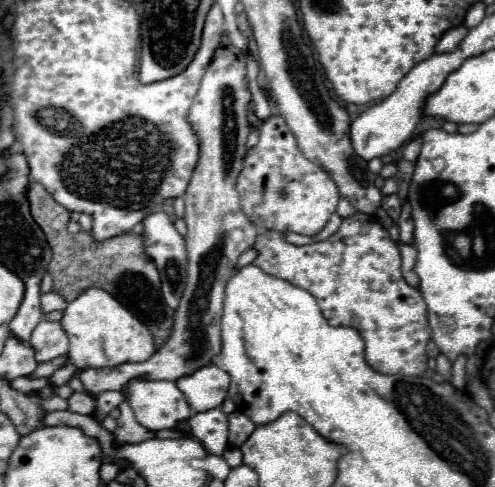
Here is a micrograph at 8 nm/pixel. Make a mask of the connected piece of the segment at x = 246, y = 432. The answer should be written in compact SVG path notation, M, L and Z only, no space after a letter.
M243 412L229 414L229 442L231 442L231 446L241 448L253 430L255 430L255 424Z

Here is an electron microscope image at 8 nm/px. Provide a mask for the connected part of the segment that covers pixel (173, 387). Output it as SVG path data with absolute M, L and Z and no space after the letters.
M131 380L125 392L137 422L149 430L177 428L191 418L189 404L175 382Z

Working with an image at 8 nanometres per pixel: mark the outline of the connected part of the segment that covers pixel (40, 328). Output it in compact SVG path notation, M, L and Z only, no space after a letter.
M41 320L35 326L29 344L35 348L39 362L53 360L61 354L67 354L69 350L67 332L63 332L61 322L51 322L51 320Z

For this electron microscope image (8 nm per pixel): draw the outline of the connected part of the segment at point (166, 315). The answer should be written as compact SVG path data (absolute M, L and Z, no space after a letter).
M37 182L29 184L29 202L31 202L31 214L35 222L43 228L47 242L53 250L53 262L49 264L47 272L53 276L53 292L59 292L67 302L75 300L81 292L85 292L91 286L97 286L107 290L111 296L115 296L123 306L127 306L143 324L149 326L155 344L163 346L171 334L173 328L173 310L167 308L161 292L161 280L159 272L155 270L153 260L143 254L143 240L139 234L121 234L119 238L109 238L99 242L99 248L93 248L91 254L87 250L85 258L85 238L87 232L69 234L67 222L71 218L71 212L57 204L53 196Z

